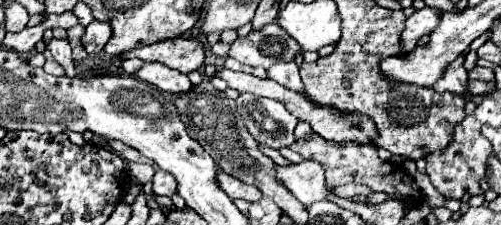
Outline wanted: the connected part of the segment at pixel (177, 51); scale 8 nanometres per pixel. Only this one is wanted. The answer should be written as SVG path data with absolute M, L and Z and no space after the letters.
M177 37L177 39L147 45L147 47L139 47L129 53L121 53L121 59L133 59L133 57L141 61L159 61L171 69L189 73L203 65L205 49L199 39Z

